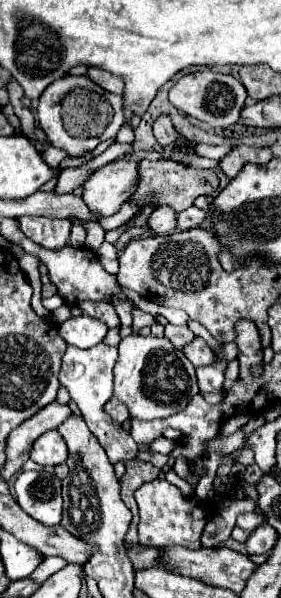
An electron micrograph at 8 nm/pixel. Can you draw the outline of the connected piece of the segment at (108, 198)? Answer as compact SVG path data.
M115 160L83 184L81 198L95 216L113 216L121 204L131 196L137 178L137 160Z

